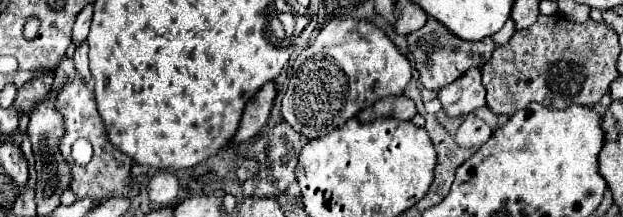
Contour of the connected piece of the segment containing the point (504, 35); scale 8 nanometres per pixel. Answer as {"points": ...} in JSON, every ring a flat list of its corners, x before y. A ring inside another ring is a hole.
{"points":[[509,19,509,23,505,23,505,27,503,27,501,31,497,31,497,35,493,35,495,45,505,45,505,43,511,39,513,33,515,33,515,25,513,25,513,21]]}

